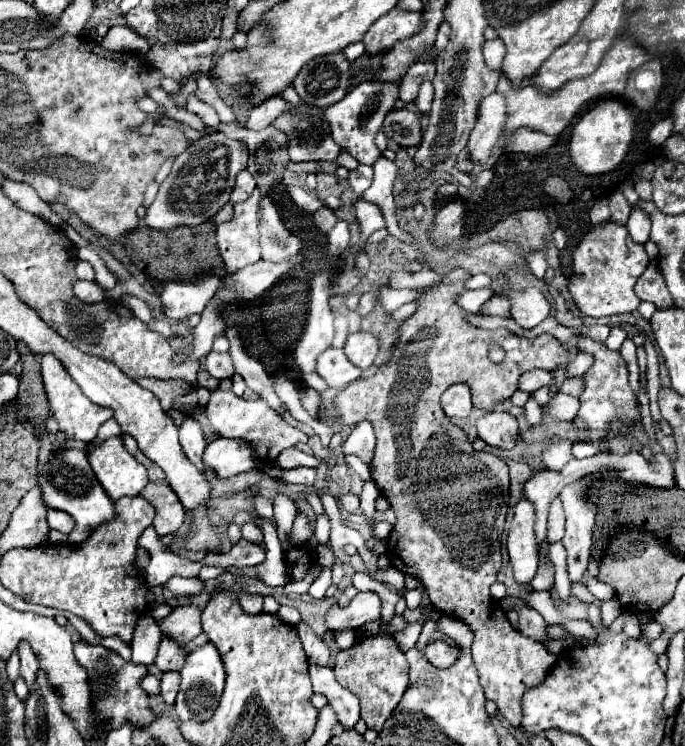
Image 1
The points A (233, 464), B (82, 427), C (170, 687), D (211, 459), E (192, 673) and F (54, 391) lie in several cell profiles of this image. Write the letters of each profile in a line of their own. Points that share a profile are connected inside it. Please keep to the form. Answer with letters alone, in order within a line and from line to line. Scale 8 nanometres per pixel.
A D
B F
C
E

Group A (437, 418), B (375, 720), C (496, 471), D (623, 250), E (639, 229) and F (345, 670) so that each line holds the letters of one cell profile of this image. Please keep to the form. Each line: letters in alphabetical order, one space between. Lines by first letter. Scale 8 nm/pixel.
A C
B F
D
E

